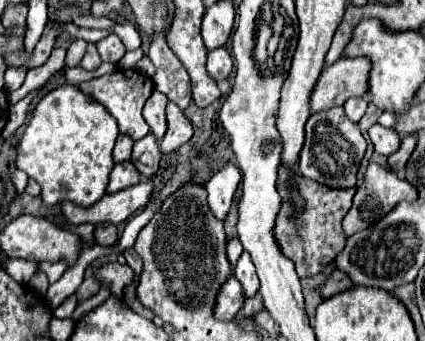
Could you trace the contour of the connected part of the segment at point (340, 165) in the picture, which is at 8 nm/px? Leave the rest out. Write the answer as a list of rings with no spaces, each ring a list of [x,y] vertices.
[[[344,107],[326,109],[324,113],[312,113],[310,119],[306,121],[306,141],[300,153],[298,173],[322,185],[328,185],[330,189],[354,187],[364,151],[366,151],[366,139],[360,133],[360,125],[344,117]]]

